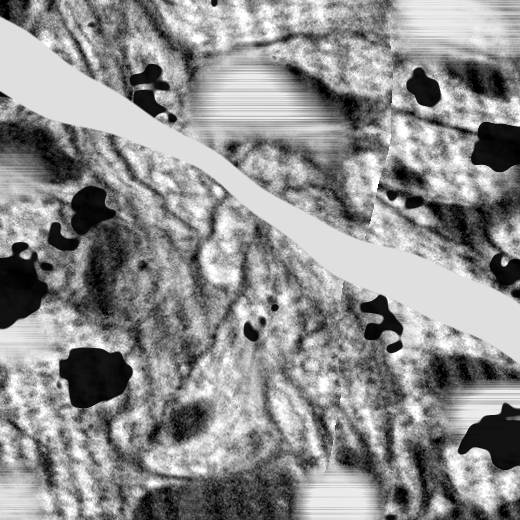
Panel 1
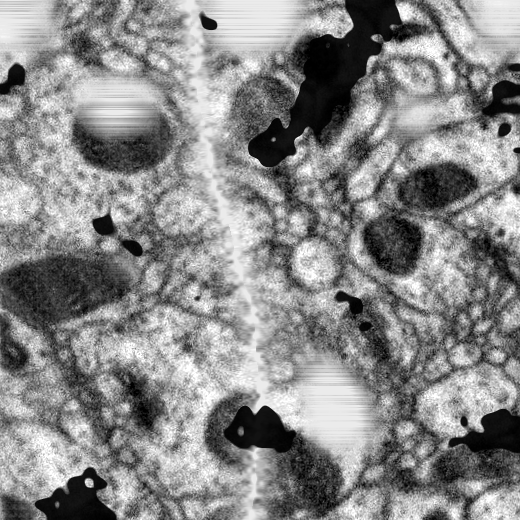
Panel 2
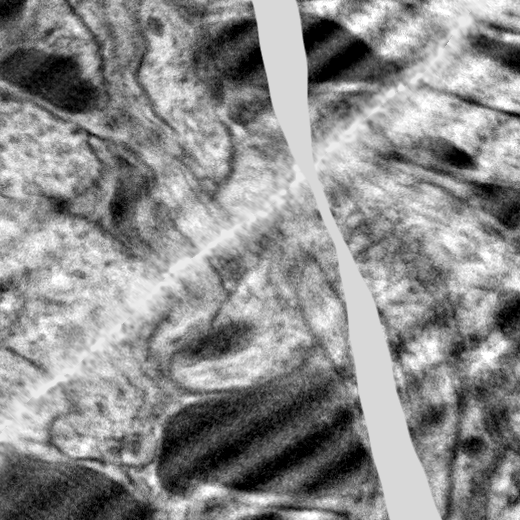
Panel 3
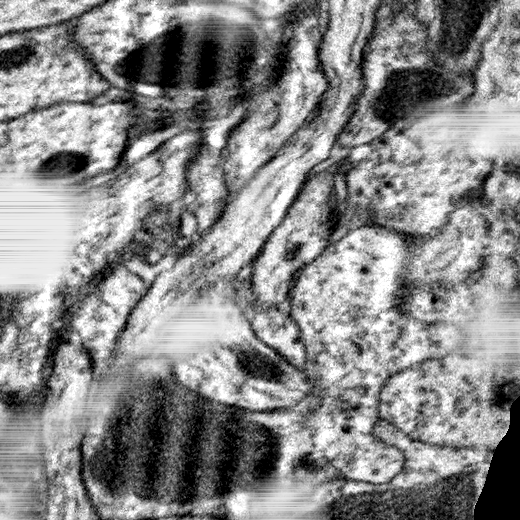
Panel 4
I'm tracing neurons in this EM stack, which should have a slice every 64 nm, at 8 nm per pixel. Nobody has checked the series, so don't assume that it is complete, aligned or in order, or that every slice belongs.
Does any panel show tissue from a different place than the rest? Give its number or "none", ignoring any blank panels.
2

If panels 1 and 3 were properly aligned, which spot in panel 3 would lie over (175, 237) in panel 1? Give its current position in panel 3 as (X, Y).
(190, 176)

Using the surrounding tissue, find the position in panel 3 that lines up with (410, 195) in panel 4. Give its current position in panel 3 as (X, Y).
(48, 183)

